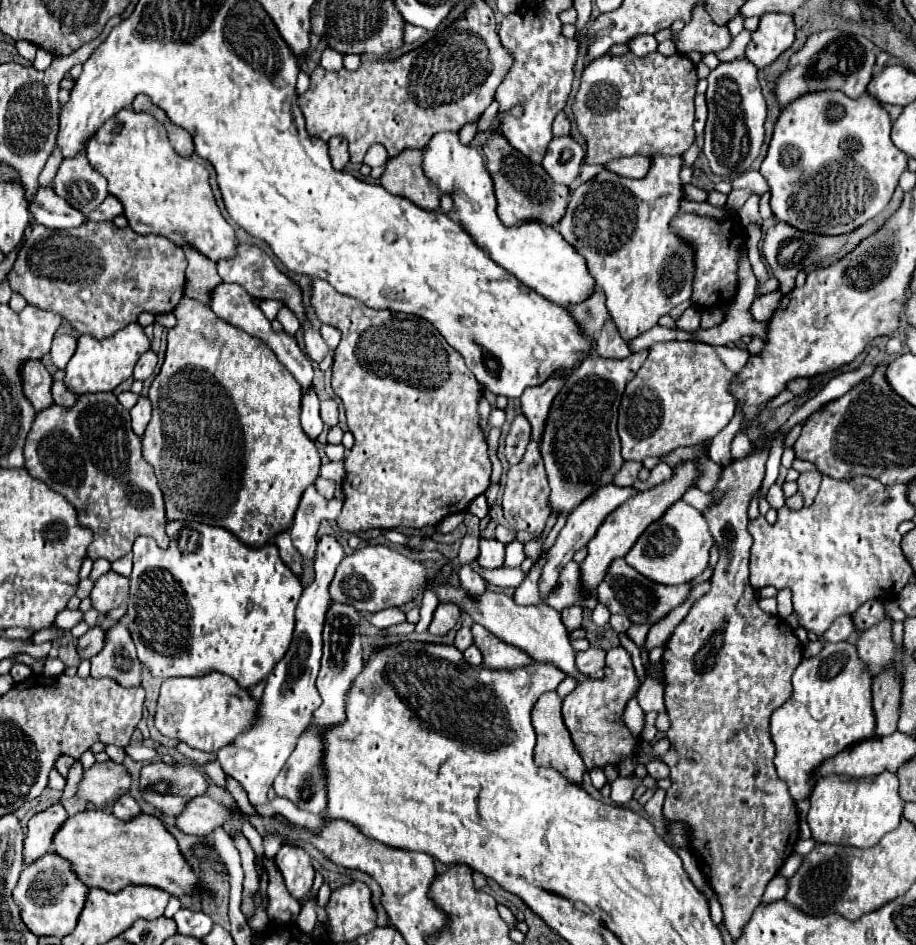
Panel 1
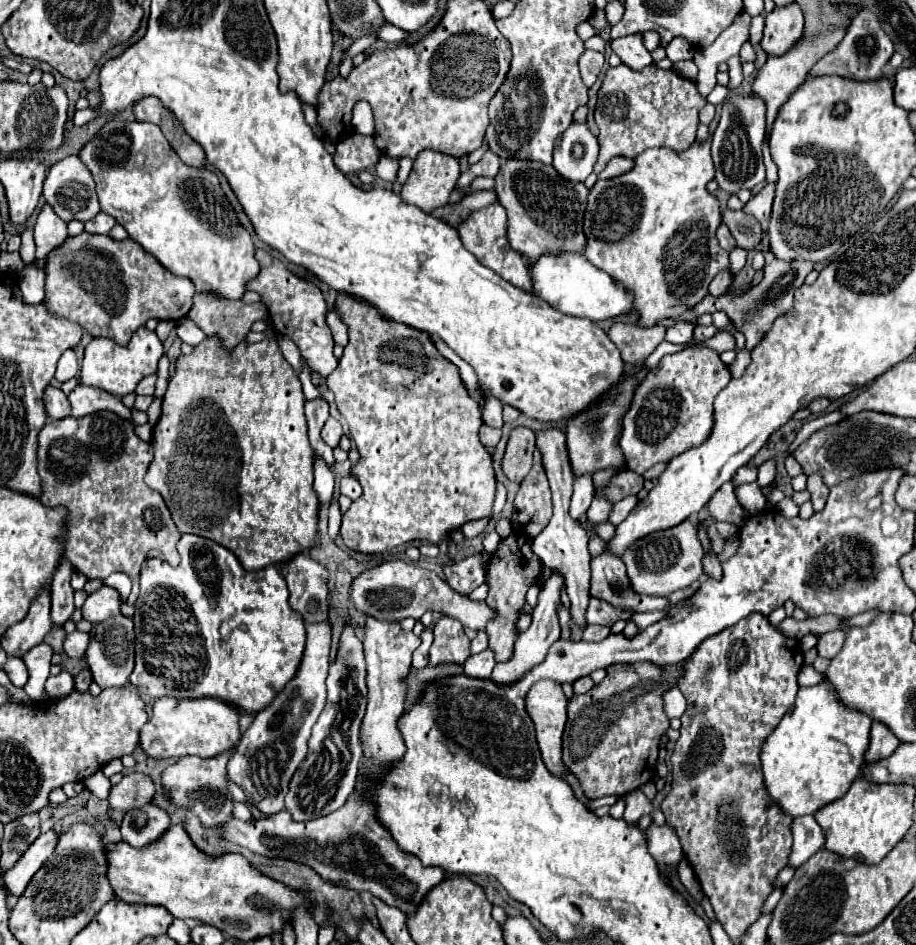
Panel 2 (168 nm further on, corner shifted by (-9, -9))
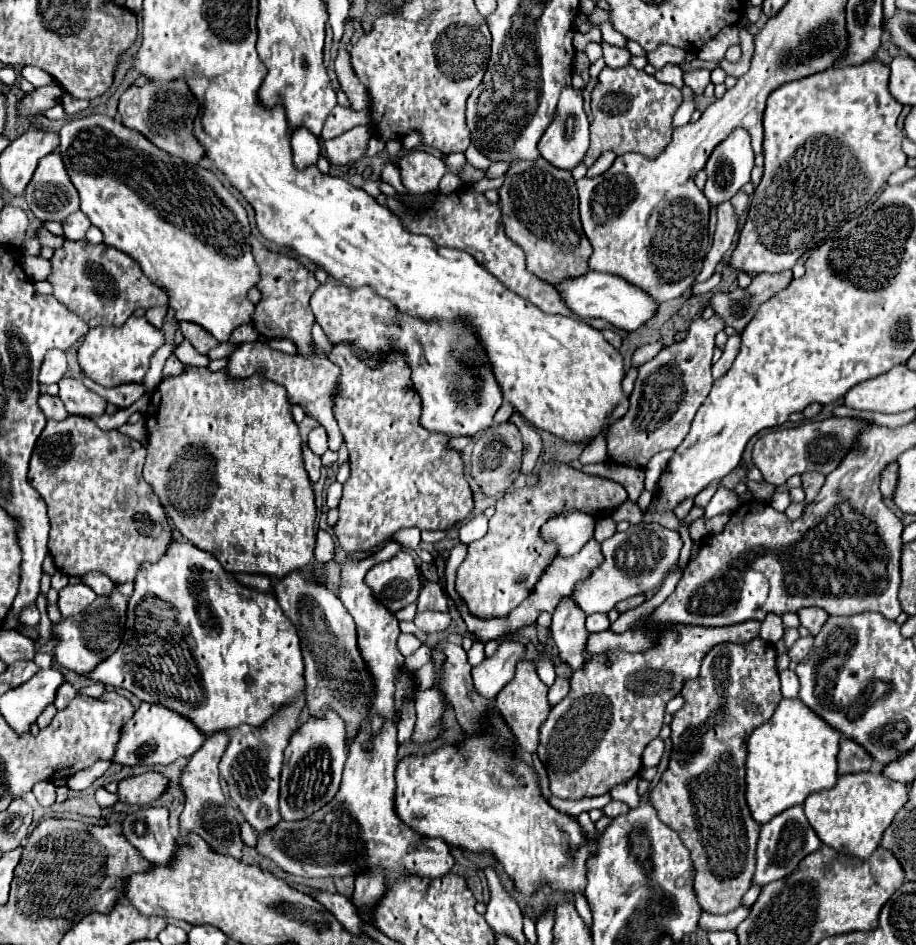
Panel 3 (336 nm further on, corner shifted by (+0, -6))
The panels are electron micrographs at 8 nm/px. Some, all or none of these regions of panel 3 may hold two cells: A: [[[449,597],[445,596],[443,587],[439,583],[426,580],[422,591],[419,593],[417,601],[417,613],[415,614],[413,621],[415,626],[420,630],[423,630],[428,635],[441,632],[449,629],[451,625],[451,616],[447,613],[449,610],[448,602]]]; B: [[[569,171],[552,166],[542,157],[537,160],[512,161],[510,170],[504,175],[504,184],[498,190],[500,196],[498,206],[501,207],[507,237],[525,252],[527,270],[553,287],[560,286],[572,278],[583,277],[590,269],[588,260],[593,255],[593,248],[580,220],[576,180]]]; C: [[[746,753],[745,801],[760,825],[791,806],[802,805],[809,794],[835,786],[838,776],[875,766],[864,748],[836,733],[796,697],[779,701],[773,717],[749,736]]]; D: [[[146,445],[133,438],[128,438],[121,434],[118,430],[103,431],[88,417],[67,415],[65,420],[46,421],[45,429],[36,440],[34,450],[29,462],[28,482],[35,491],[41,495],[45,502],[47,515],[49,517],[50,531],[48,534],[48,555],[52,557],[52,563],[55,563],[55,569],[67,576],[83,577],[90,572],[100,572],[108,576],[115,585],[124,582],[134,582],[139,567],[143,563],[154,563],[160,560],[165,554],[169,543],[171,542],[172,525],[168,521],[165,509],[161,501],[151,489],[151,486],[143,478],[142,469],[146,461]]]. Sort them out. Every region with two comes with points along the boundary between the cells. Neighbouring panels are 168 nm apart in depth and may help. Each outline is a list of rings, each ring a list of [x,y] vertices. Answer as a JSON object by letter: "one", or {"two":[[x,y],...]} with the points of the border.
{"A":{"two":[[417,611],[433,609],[446,613]]},"B":"one","C":{"two":[[842,737],[838,742],[838,751],[835,754],[835,772],[838,775]]},"D":"one"}

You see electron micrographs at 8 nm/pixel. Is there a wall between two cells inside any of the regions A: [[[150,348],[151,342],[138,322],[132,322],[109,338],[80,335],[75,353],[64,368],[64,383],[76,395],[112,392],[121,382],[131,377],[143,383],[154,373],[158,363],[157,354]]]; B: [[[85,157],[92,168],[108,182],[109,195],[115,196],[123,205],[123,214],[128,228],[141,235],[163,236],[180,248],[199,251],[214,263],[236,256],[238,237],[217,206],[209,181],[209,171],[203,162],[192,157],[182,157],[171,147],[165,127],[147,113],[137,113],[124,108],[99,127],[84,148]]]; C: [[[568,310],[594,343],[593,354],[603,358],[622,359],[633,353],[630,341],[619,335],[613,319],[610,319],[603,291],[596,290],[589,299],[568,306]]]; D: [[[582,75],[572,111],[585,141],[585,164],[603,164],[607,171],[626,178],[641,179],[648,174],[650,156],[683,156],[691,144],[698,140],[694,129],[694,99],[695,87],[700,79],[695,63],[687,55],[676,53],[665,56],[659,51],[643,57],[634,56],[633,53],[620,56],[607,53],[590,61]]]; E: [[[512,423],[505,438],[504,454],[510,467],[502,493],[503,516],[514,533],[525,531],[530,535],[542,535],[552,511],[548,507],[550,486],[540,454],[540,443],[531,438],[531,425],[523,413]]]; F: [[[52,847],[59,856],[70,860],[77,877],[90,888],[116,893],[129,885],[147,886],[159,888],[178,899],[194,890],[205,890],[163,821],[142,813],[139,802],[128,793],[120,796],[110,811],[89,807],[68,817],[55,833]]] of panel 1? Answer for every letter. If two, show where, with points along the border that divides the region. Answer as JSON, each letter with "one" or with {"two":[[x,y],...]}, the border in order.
{"A":{"two":[[150,349],[138,359],[134,365],[132,376]]},"B":"one","C":{"two":[[610,319],[602,325],[593,342]]},"D":{"two":[[649,157],[640,154],[625,155],[610,159],[603,164]]},"E":{"two":[[532,439],[526,446],[522,457],[510,466]]},"F":{"two":[[109,811],[124,821],[142,813]]}}

